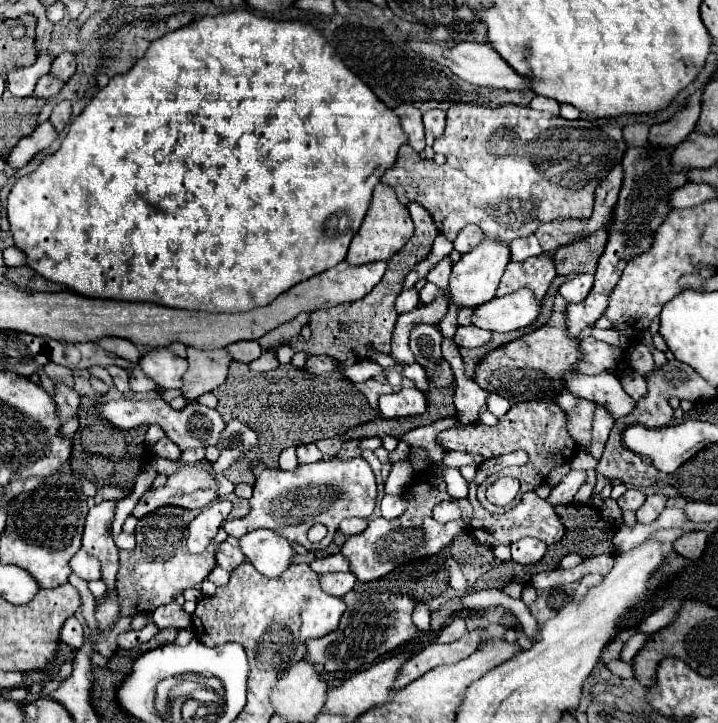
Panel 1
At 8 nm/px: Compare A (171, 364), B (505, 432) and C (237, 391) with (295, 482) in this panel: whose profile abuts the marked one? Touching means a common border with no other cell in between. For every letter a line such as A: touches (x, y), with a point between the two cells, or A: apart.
A: apart
B: apart
C: touches (265, 465)

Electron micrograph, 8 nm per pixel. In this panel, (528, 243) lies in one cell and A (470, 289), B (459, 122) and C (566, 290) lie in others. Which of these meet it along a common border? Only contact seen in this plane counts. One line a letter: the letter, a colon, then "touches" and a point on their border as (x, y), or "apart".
A: touches (508, 251)
B: touches (519, 237)
C: apart

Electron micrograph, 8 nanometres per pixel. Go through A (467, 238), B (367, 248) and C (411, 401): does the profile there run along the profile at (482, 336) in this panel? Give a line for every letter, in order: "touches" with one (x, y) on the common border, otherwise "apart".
A: apart
B: apart
C: apart

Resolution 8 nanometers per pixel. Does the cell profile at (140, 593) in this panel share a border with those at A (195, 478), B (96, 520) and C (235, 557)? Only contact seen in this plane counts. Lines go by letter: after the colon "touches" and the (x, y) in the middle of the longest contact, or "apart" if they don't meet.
A: touches (170, 505)
B: touches (117, 570)
C: touches (214, 555)

